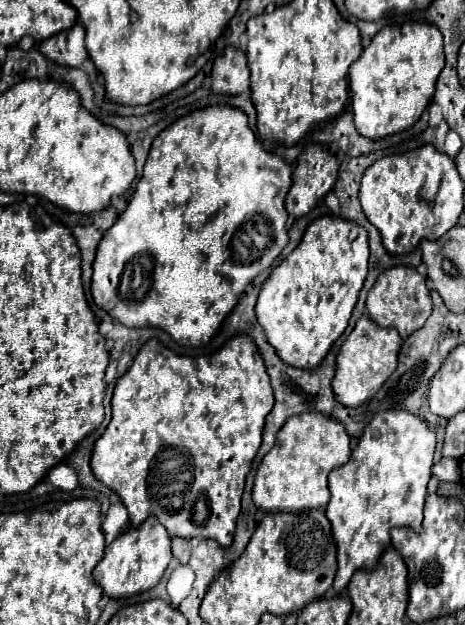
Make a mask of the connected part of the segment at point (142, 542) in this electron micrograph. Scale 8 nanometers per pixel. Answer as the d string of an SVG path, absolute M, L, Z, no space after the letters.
M149 517L145 523L127 529L111 545L105 547L105 555L95 567L93 577L95 583L103 587L105 595L121 599L155 587L161 581L169 561L171 561L171 539L159 521L155 517Z

